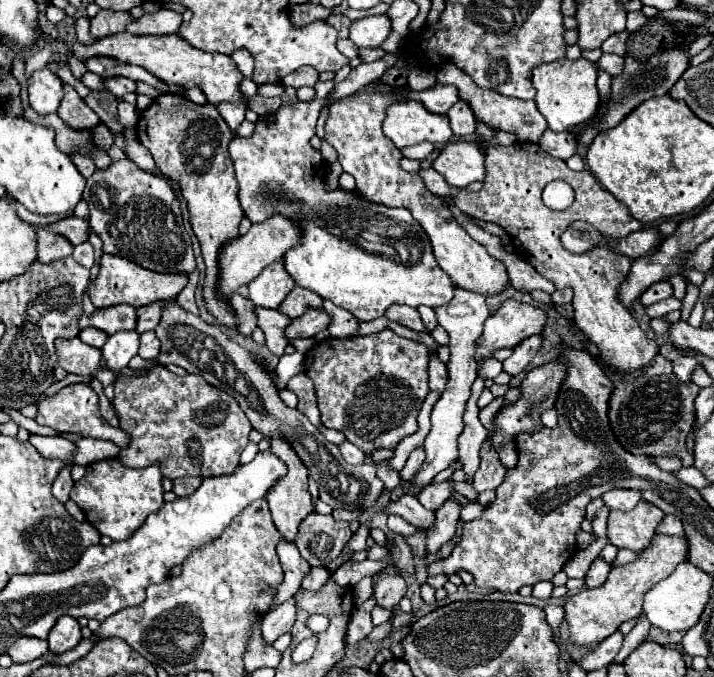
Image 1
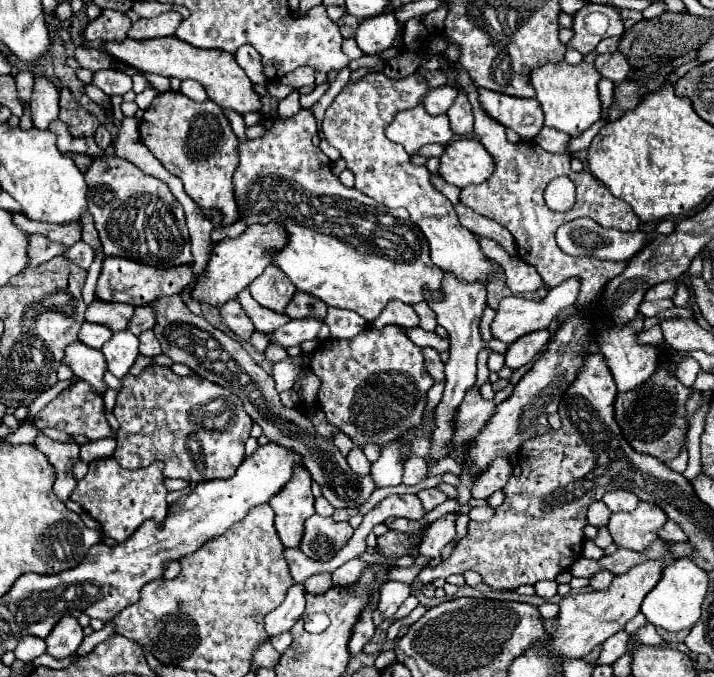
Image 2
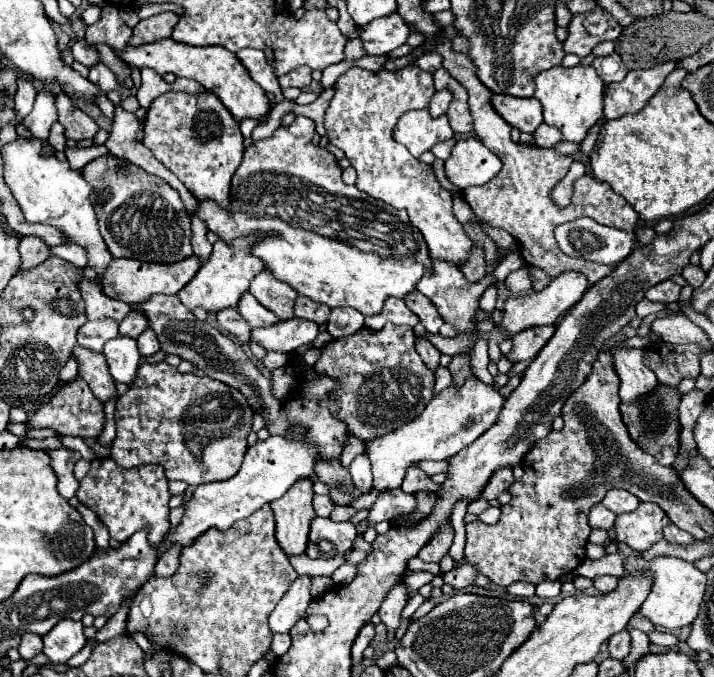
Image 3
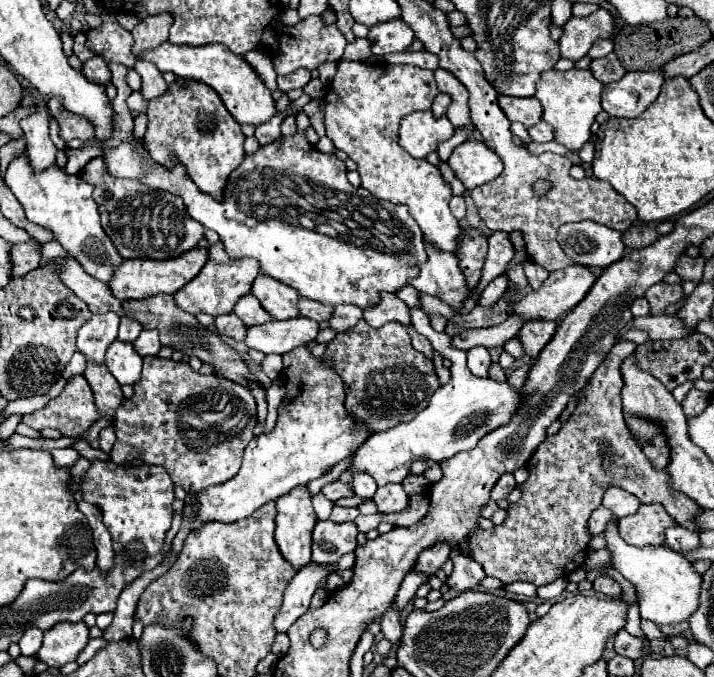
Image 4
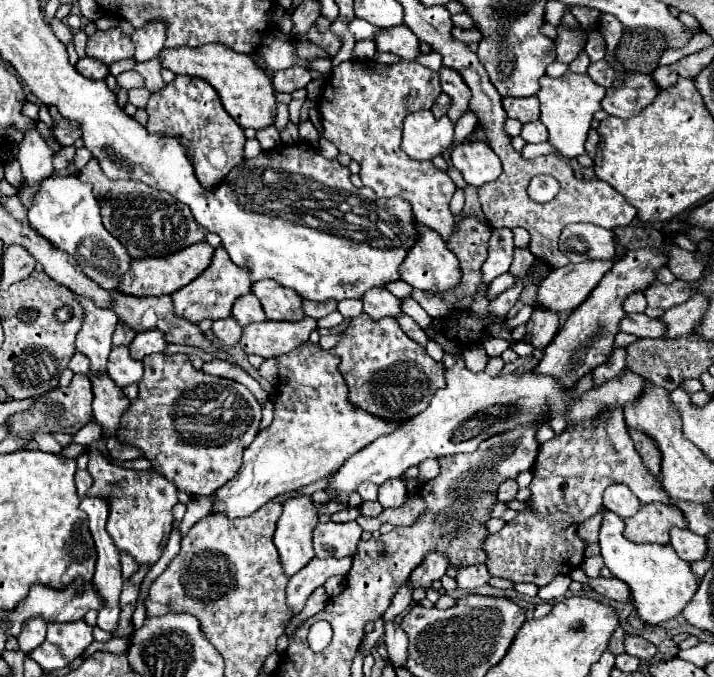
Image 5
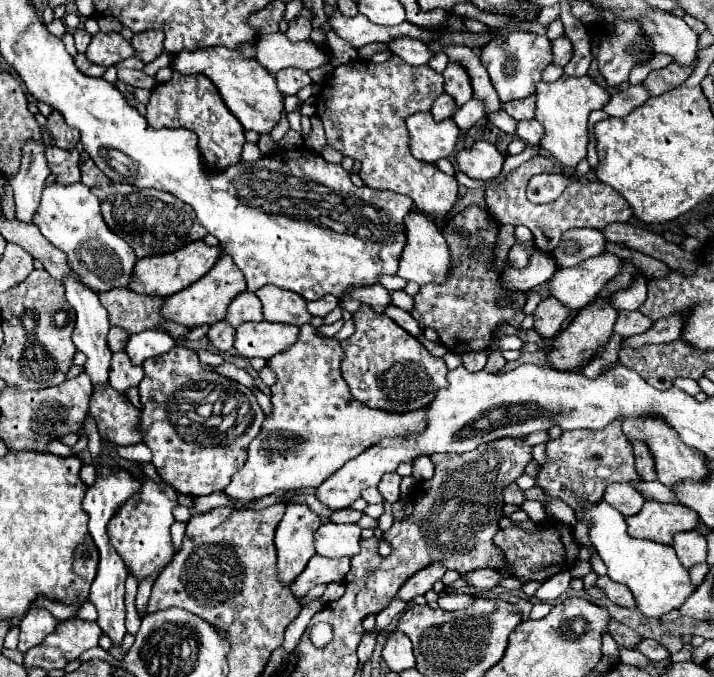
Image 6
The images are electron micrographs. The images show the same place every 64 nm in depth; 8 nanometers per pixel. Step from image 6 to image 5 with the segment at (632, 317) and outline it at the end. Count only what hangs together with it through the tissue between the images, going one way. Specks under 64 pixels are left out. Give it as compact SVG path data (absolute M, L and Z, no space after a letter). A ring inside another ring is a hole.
M628 314L620 322L622 332L636 334L640 338L662 338L666 334L666 326L658 318L650 318L646 314Z

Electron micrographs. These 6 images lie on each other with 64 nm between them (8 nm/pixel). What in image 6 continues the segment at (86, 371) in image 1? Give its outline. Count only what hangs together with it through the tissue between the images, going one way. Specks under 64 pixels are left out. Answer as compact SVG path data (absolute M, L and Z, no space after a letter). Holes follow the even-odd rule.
M110 384L94 388L90 416L96 420L102 440L122 446L140 442L140 432L136 432L138 408L132 406L132 402L124 394L116 392Z

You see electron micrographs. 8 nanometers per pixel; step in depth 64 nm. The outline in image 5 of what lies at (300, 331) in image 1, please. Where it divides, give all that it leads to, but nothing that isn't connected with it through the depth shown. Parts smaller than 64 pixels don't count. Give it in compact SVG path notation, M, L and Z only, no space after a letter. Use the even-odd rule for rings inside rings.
M302 318L298 322L260 322L244 326L244 336L240 346L246 354L258 354L262 358L282 356L300 344L304 344L312 330L316 330L316 320Z

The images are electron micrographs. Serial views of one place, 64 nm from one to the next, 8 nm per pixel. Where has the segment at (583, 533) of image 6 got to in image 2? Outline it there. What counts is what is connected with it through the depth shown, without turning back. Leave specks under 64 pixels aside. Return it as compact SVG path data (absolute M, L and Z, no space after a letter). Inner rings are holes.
M598 500L598 502L592 502L590 508L588 508L588 524L592 524L592 526L606 524L610 514L612 514L612 512L610 512L610 510L606 508L606 504L602 504L600 500Z

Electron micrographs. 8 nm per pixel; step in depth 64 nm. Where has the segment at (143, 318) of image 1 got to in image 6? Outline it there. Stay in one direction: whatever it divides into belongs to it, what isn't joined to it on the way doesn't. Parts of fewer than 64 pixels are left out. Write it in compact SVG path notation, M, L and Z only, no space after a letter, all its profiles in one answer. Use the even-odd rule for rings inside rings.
M114 326L114 328L110 330L110 334L108 334L108 346L110 346L110 350L112 350L112 352L124 350L124 346L126 346L126 342L128 342L128 336L130 336L130 334L128 334L124 328Z

